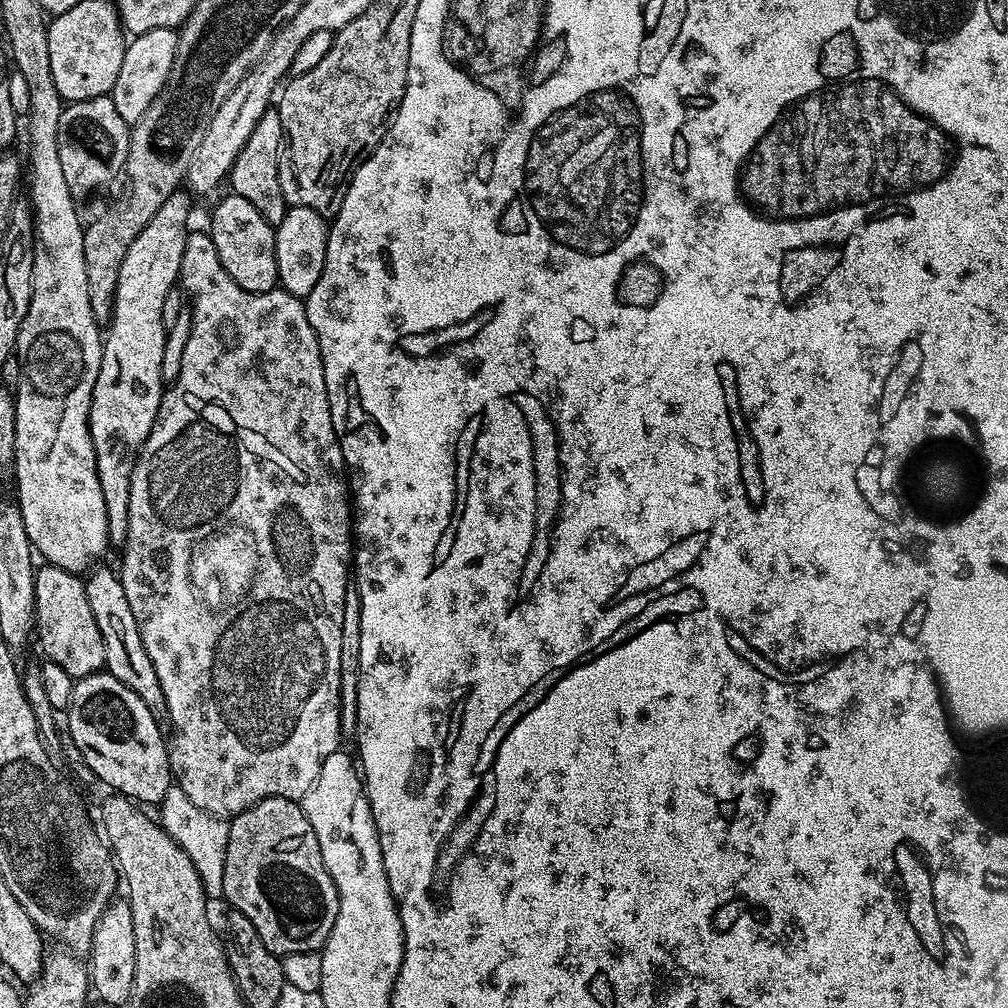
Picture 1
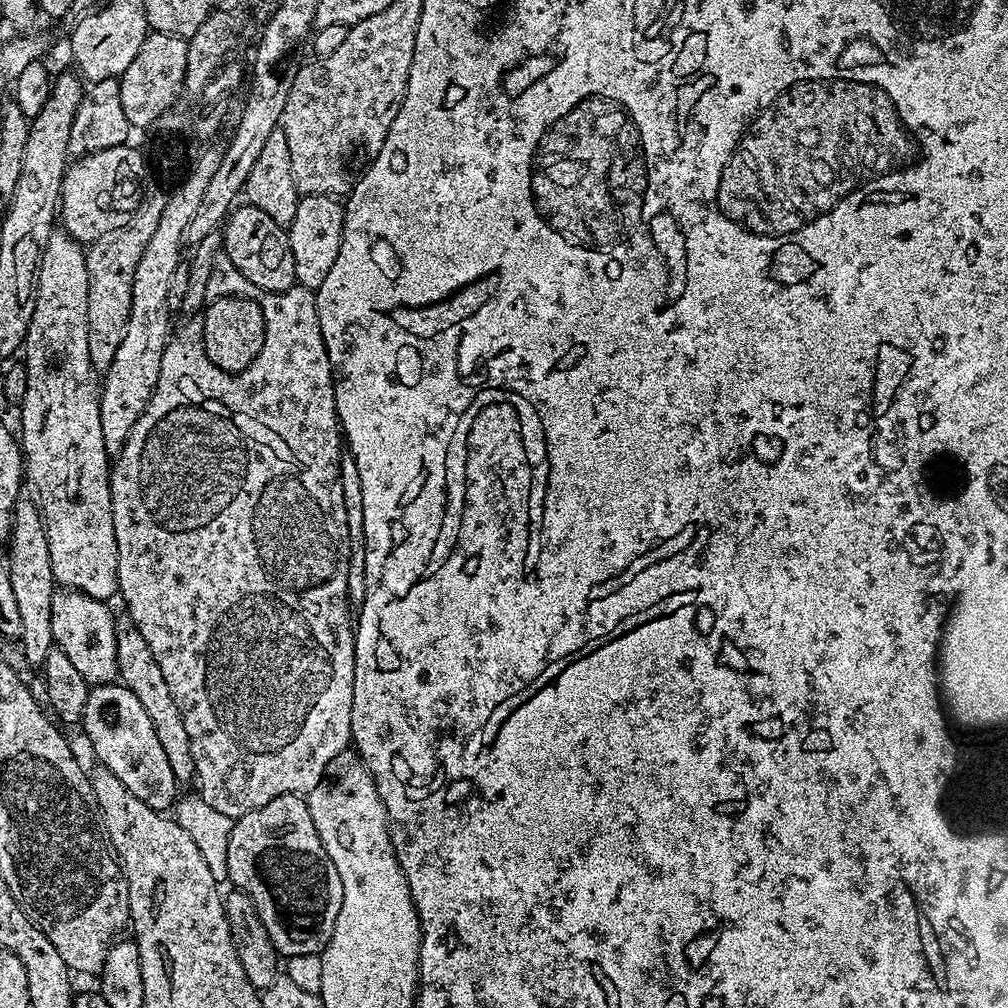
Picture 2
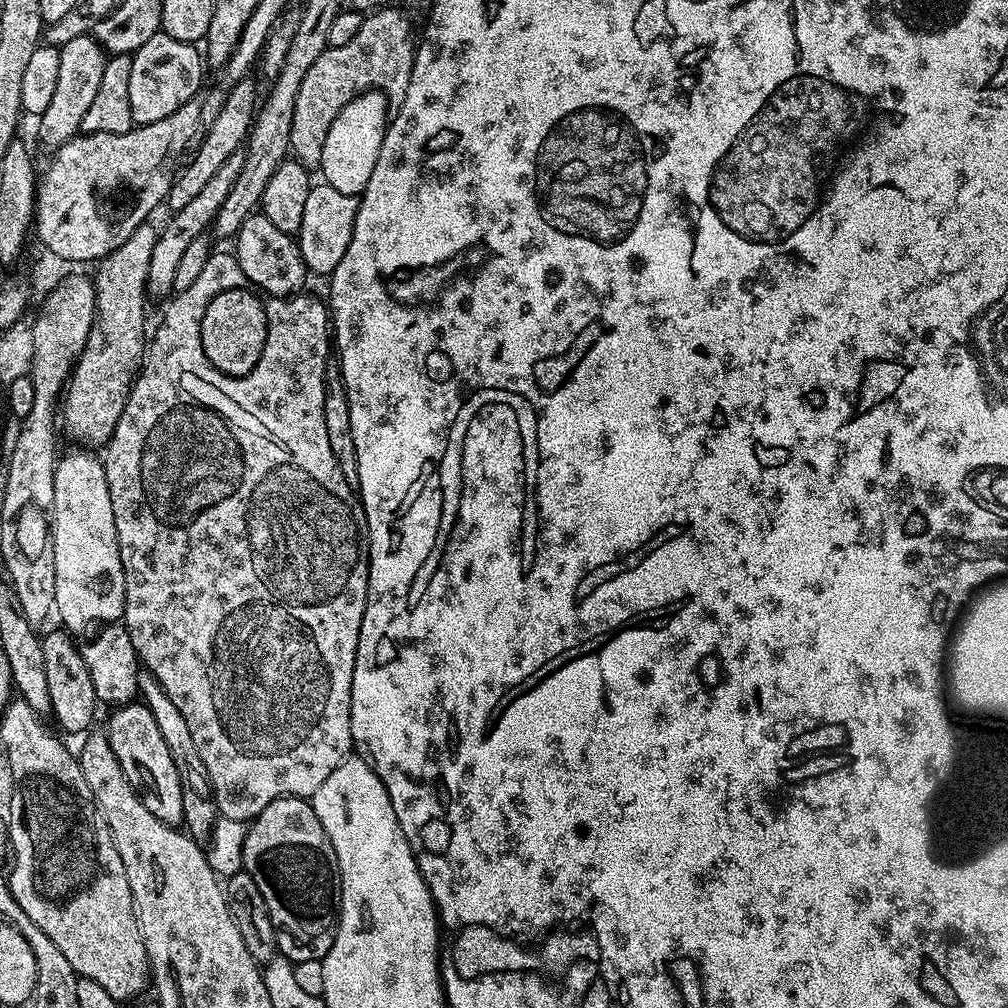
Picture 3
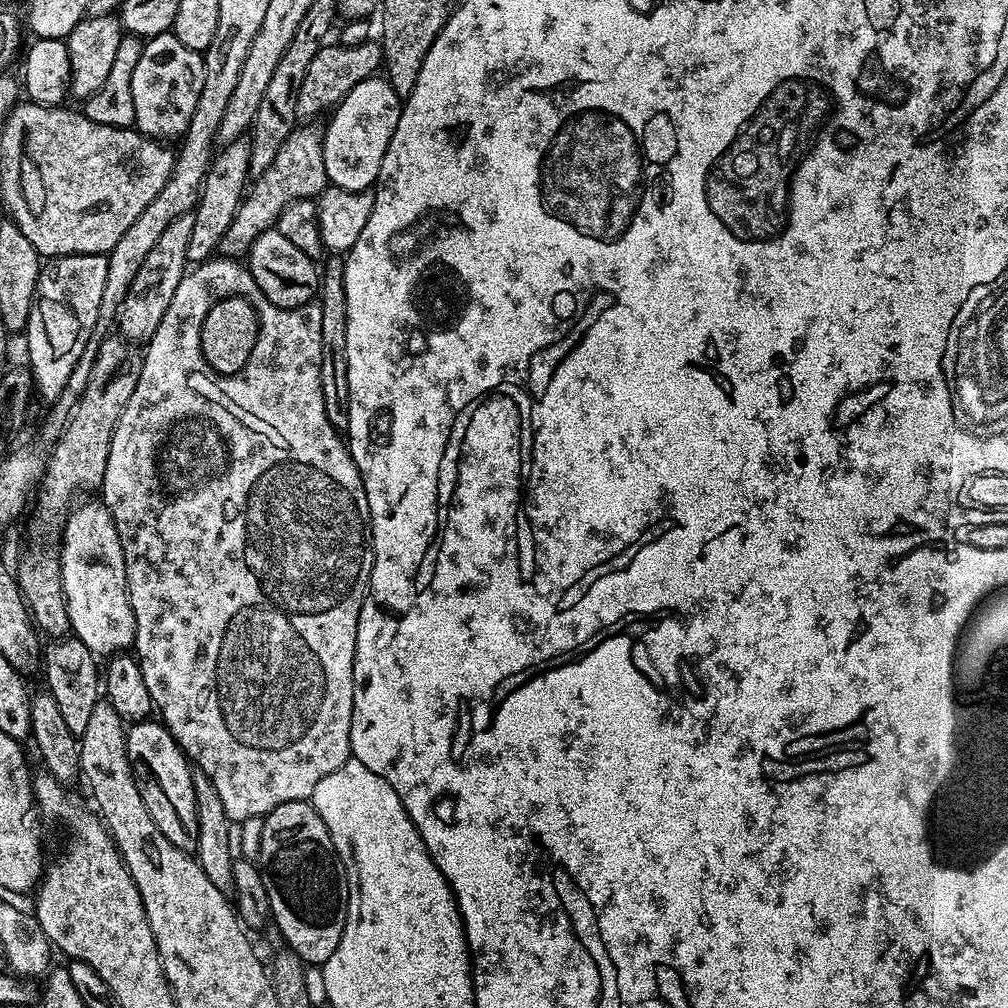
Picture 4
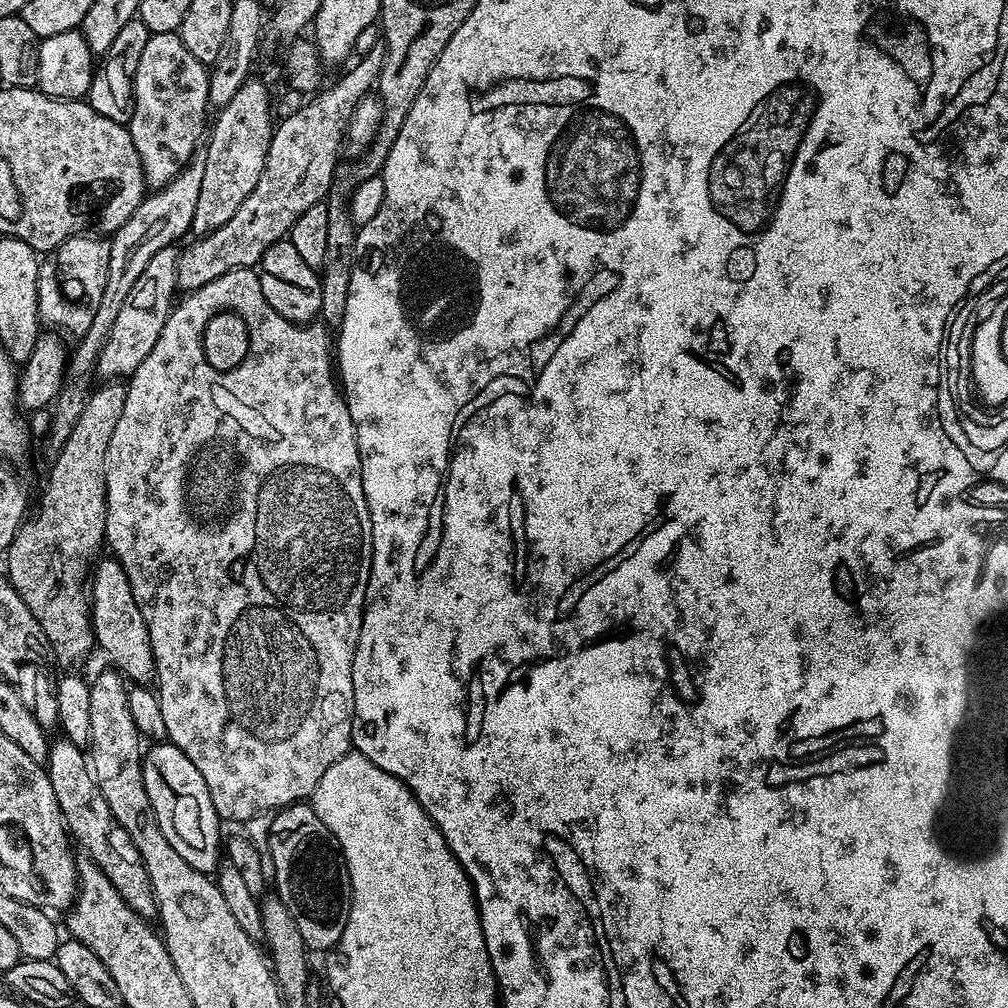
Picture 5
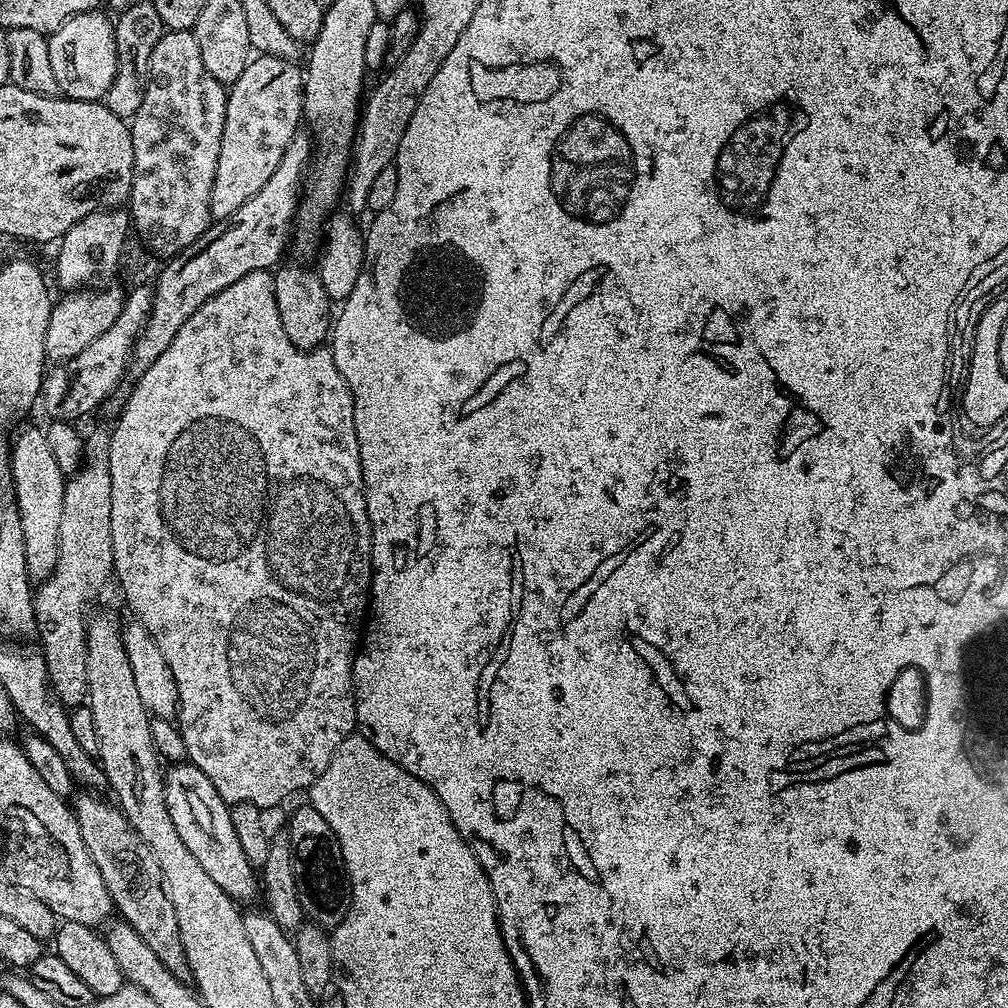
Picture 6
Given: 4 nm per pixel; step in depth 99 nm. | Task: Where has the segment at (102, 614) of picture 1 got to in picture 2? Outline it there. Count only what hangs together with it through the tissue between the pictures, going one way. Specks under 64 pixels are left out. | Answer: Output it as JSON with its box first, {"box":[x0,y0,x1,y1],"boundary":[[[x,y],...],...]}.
{"box":[116,614,196,785],"boundary":[[[127,614],[116,616],[116,637],[118,638],[118,680],[124,687],[142,702],[142,710],[146,710],[150,722],[154,725],[154,734],[158,734],[158,742],[162,742],[162,750],[170,762],[170,770],[174,770],[177,785],[191,785],[196,767],[194,754],[190,750],[190,734],[186,734],[186,722],[182,722],[182,714],[178,710],[178,702],[174,702],[174,694],[170,694],[170,686],[166,686],[158,662],[154,662],[154,654],[150,654],[150,646],[146,646],[146,638],[138,634],[134,622]]]}

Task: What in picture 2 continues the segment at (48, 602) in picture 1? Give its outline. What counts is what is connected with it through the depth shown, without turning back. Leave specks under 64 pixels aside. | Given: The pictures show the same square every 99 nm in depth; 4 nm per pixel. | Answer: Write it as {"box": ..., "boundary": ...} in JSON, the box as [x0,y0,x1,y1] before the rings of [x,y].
{"box":[50,590,118,686],"boundary":[[[56,590],[52,604],[50,623],[55,647],[70,658],[89,686],[113,683],[118,676],[118,638],[116,616],[108,609],[109,605],[75,590]]]}

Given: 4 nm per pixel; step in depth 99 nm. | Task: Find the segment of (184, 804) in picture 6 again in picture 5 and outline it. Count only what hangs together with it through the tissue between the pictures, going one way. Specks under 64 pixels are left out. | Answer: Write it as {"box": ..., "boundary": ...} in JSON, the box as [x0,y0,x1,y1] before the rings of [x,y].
{"box":[142,742,222,874],"boundary":[[[156,742],[152,748],[143,753],[142,782],[146,786],[146,798],[150,798],[150,806],[166,842],[194,866],[194,870],[212,874],[222,863],[222,821],[214,810],[214,802],[210,802],[210,790],[206,786],[206,778],[198,774],[198,766],[178,750],[171,742]]]}

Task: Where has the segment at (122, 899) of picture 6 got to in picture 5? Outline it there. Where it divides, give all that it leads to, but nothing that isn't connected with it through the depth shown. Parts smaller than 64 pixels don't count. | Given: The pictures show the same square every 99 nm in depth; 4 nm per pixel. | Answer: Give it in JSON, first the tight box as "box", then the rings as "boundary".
{"box":[46,738,157,918],"boundary":[[[63,738],[53,739],[48,746],[46,761],[50,786],[54,786],[54,798],[58,798],[60,813],[64,816],[64,827],[68,835],[86,854],[87,859],[93,860],[114,882],[114,890],[122,894],[126,906],[140,916],[152,918],[157,915],[156,895],[150,882],[150,874],[146,874],[146,866],[134,846],[130,842],[130,834],[122,830],[118,818],[110,814],[110,806],[106,806],[106,798],[102,798],[102,790],[93,776],[89,757],[85,749],[74,746],[74,742]]]}

